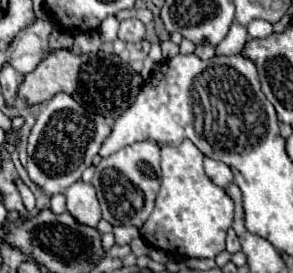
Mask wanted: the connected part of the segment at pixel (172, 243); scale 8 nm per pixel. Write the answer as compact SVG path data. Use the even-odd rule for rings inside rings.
M185 139L181 145L161 147L161 189L155 199L155 209L145 225L139 229L141 237L151 245L167 253L183 257L215 257L225 249L225 235L233 221L231 197L203 171L203 153Z

